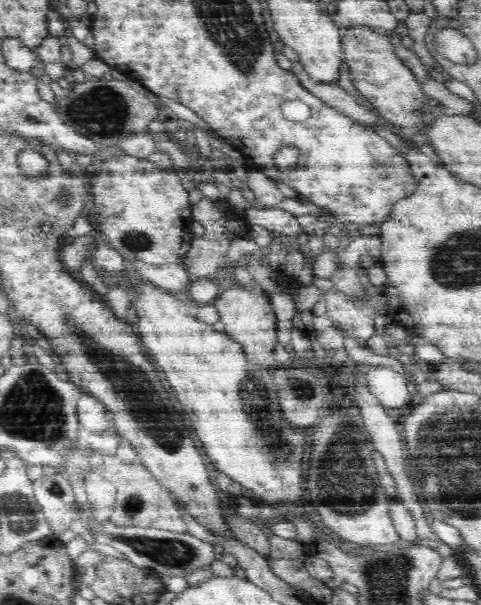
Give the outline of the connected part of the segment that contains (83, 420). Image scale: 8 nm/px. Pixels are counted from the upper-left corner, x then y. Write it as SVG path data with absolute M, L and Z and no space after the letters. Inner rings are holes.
M84 391L79 394L77 399L76 417L80 422L82 431L87 433L102 433L115 428L115 426L106 419L107 409L105 405L90 393Z

